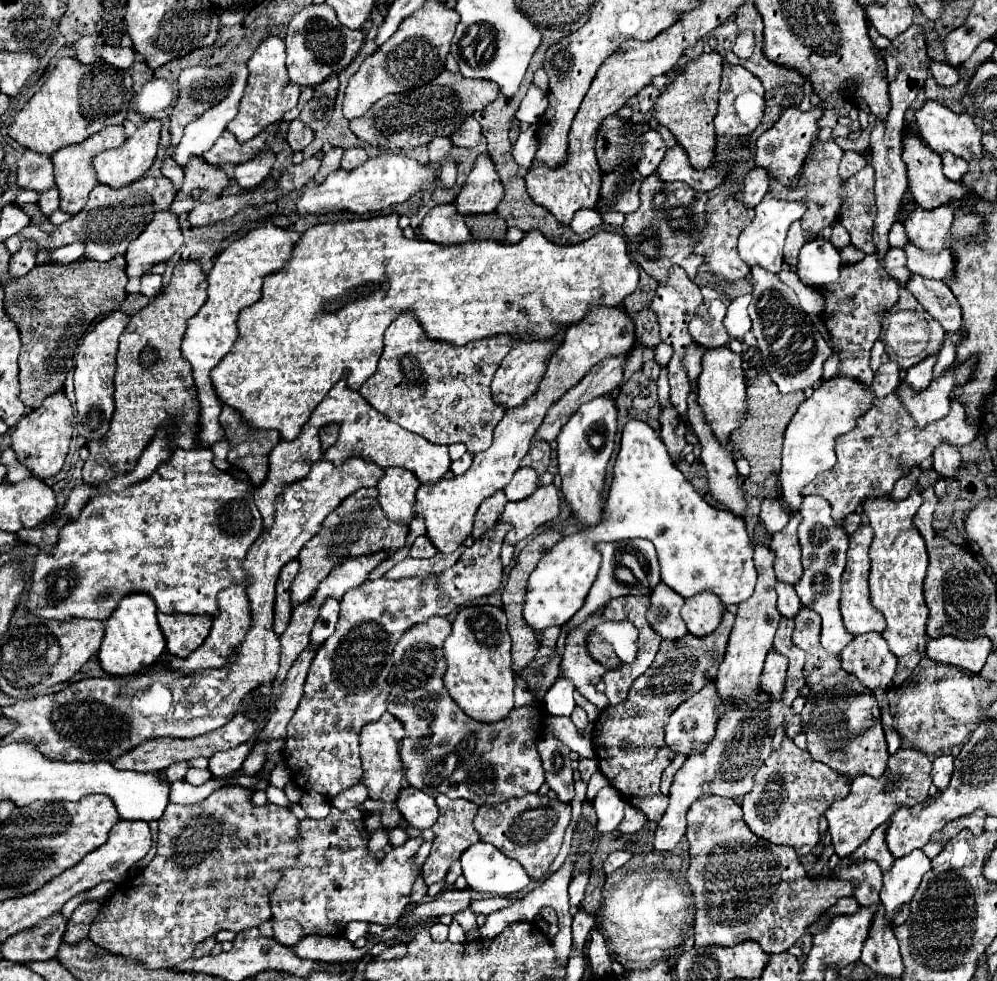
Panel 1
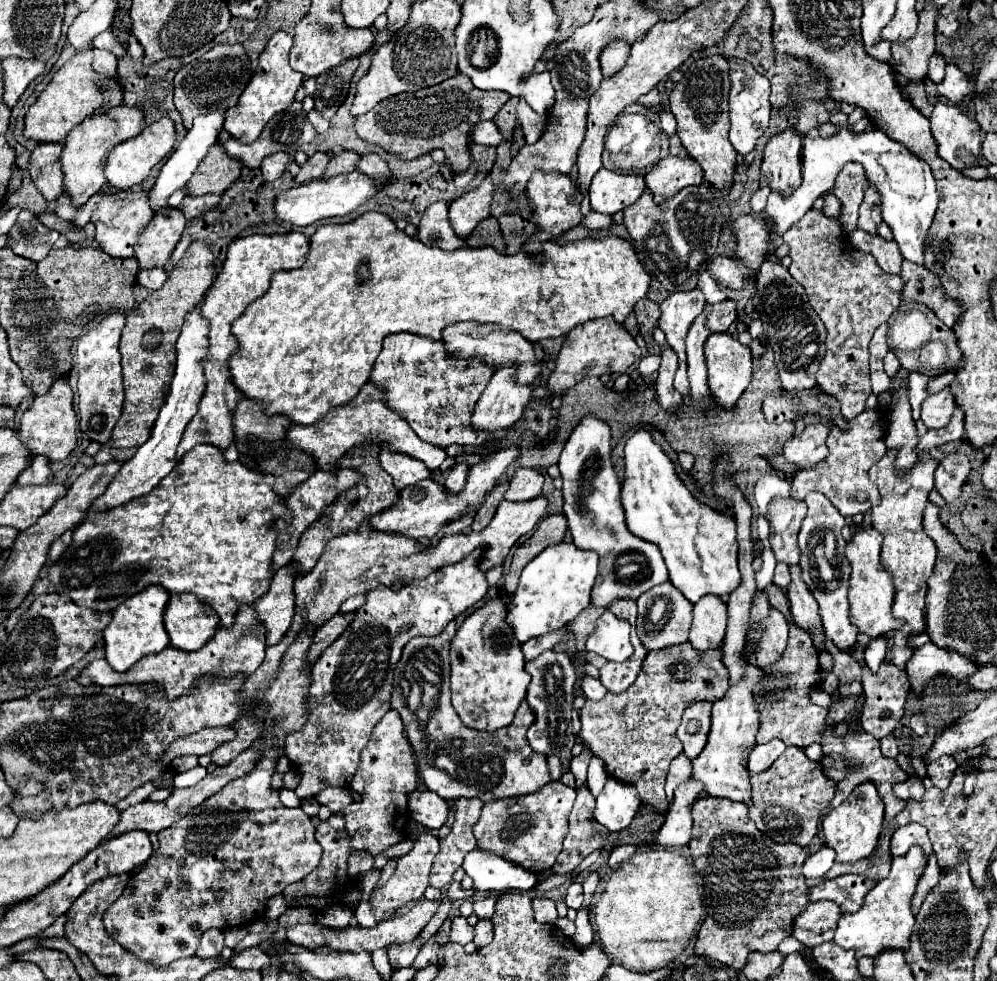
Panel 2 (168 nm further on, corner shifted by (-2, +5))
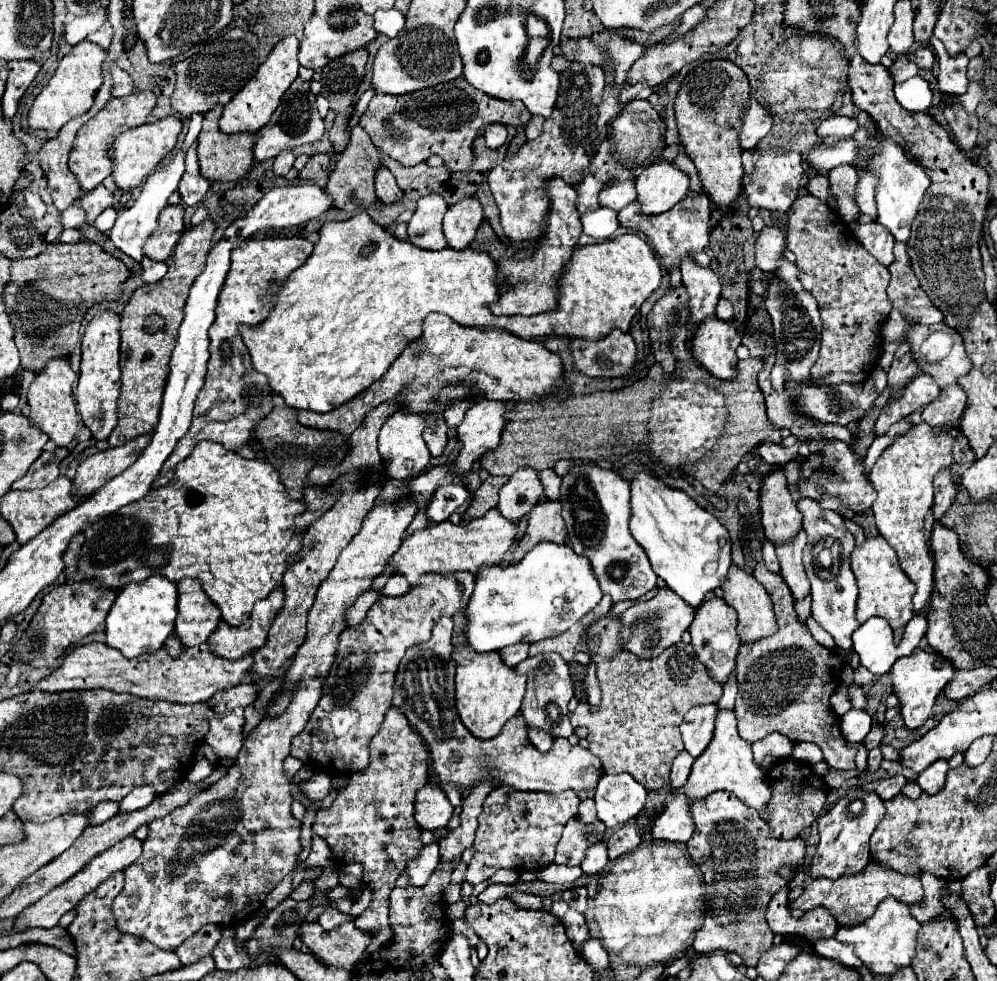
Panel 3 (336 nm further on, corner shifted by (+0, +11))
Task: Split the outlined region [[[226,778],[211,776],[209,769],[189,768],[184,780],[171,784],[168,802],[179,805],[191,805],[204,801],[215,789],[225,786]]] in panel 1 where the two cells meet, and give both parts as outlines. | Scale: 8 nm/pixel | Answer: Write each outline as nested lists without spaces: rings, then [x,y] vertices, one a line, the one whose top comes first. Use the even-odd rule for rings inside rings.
[[[189,768],[184,780],[191,782],[192,785],[198,786],[211,779],[211,771],[209,769],[193,769]]]
[[[226,778],[211,779],[207,783],[195,786],[187,780],[179,780],[171,784],[168,794],[168,802],[179,805],[191,805],[204,801],[215,789],[225,786]]]

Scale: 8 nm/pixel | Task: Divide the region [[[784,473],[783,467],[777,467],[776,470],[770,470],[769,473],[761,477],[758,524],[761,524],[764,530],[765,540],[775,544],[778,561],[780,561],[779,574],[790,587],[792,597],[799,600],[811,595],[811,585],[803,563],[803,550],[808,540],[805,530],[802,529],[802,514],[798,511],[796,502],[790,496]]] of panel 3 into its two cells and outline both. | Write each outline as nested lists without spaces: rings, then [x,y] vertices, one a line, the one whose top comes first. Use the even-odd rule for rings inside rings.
[[[783,467],[763,475],[760,481],[760,513],[758,524],[764,530],[765,540],[779,545],[791,542],[802,529],[802,514],[787,488]]]
[[[800,529],[791,542],[775,545],[780,561],[779,574],[790,587],[795,600],[811,595],[811,585],[803,563],[803,550],[806,543],[808,543],[807,534],[804,529]]]

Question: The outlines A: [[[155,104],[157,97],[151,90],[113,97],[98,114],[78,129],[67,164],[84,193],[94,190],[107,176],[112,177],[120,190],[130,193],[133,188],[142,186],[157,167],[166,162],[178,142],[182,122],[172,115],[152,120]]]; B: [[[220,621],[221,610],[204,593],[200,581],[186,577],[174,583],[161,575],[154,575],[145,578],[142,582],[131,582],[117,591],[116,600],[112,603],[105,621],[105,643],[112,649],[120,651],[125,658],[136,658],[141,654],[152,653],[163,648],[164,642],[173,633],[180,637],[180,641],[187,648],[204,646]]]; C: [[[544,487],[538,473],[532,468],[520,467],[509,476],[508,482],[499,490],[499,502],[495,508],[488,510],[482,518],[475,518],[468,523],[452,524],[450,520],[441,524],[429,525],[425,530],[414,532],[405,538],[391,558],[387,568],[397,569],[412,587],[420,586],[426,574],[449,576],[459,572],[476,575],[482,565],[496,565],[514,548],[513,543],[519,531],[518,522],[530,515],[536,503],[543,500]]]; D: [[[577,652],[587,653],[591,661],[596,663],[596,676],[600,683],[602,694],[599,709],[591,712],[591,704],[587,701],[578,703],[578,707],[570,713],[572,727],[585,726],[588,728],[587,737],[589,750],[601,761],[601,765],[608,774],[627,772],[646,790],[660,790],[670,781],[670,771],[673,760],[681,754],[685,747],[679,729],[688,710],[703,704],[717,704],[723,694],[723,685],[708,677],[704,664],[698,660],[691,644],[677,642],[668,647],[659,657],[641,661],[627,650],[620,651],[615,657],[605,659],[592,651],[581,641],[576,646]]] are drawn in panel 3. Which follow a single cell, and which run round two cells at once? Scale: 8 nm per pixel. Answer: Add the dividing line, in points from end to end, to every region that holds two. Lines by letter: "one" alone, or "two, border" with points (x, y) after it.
A: two, border (150, 118), (146, 123), (122, 131), (114, 139), (110, 149), (111, 175)
B: two, border (177, 583), (177, 613), (173, 632)
C: two, border (495, 507), (503, 517), (507, 517), (517, 523)
D: one

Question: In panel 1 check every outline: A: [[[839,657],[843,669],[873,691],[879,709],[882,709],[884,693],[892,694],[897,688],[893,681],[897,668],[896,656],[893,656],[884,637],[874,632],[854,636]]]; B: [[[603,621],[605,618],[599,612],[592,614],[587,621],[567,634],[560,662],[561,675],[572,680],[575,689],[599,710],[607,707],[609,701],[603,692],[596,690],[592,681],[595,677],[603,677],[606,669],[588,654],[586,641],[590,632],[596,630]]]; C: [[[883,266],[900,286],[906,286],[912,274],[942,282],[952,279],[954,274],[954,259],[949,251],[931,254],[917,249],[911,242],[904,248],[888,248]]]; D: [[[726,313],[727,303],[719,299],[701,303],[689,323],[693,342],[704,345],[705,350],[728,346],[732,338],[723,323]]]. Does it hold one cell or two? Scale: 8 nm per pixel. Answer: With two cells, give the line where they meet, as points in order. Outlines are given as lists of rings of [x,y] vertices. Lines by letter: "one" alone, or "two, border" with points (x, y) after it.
A: one
B: one
C: two, border (903, 248), (902, 250), (906, 258), (905, 264), (913, 273)
D: one

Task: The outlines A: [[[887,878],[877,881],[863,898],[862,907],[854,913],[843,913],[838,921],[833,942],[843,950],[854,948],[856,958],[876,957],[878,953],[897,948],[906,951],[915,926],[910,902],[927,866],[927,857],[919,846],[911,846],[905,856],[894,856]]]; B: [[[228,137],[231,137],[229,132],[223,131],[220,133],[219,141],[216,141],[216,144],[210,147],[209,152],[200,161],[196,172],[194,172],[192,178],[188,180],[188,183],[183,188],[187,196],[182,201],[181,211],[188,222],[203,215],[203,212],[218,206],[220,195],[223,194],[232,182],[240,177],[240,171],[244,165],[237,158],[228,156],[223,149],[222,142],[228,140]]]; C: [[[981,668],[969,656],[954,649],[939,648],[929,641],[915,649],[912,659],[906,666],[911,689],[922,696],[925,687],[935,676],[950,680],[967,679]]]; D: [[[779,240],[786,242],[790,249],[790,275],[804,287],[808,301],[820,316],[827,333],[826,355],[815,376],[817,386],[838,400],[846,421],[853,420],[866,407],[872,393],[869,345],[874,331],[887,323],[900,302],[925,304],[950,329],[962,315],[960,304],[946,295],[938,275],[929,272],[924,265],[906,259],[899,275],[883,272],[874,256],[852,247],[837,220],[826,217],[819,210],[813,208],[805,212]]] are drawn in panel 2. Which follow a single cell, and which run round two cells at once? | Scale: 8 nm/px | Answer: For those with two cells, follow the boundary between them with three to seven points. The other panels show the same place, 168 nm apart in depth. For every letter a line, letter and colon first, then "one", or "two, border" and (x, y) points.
A: one
B: two, border (187, 195), (197, 196), (215, 193), (219, 196)
C: one
D: two, border (899, 274), (904, 283), (901, 291), (902, 300)

